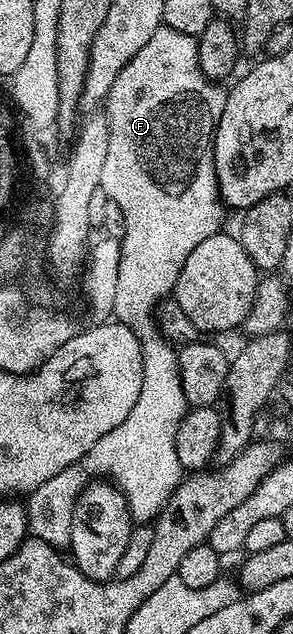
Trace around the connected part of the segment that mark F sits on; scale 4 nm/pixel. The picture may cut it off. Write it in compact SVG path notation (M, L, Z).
M158 29L136 55L116 75L116 83L108 91L104 102L104 114L108 125L108 155L105 156L101 187L124 211L124 235L121 237L120 271L117 276L116 299L113 316L126 325L142 345L144 379L140 399L128 413L128 419L120 427L112 427L104 439L90 448L85 457L74 465L64 467L52 479L40 483L36 492L29 494L26 508L26 528L30 537L47 541L62 551L69 546L72 535L74 503L79 493L91 480L92 475L101 475L118 486L126 496L131 511L154 509L161 511L170 494L183 480L184 470L177 458L176 433L188 404L181 385L178 369L178 354L175 346L163 337L155 321L155 308L159 302L174 292L174 284L192 251L212 235L223 232L222 212L224 206L218 195L218 180L214 166L214 132L224 111L227 90L219 82L210 81L200 69L197 40L175 29Z

